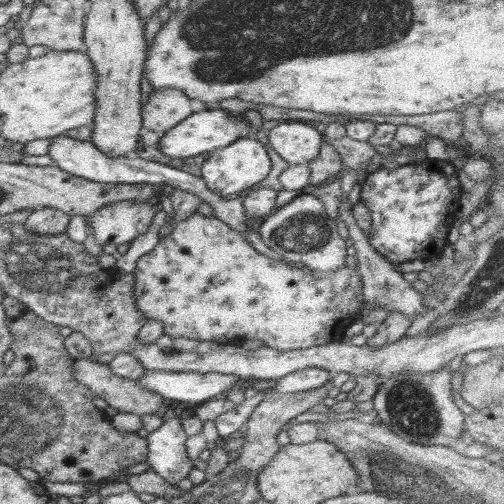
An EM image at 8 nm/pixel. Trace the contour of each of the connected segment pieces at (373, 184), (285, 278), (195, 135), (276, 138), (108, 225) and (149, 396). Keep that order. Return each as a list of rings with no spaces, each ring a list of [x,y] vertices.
[[[428,158],[370,173],[360,184],[360,202],[372,213],[369,244],[392,264],[442,257],[444,246],[450,244],[448,233],[459,218],[461,177],[450,161]]]
[[[201,213],[192,214],[187,220],[178,221],[174,224],[174,230],[168,239],[163,239],[154,250],[144,255],[136,262],[134,275],[134,296],[136,296],[136,306],[142,310],[147,320],[158,320],[162,322],[164,335],[175,338],[187,337],[192,341],[209,341],[217,344],[240,344],[245,340],[260,340],[267,348],[278,351],[294,351],[299,349],[321,346],[324,344],[343,342],[343,336],[347,326],[356,321],[358,308],[364,302],[363,281],[357,267],[344,266],[340,270],[333,272],[318,272],[305,268],[297,268],[294,263],[285,264],[274,258],[264,256],[256,251],[243,237],[241,232],[233,230],[228,224],[221,222],[214,216],[206,218]]]
[[[217,106],[211,109],[205,108],[192,113],[188,118],[161,135],[157,148],[171,158],[195,157],[203,152],[210,153],[214,149],[231,145],[232,142],[242,138],[247,127],[248,122],[238,113],[230,113],[228,110],[222,110]]]
[[[284,121],[266,131],[270,146],[290,164],[307,164],[327,141],[317,129],[301,121]]]
[[[138,200],[106,204],[87,217],[87,229],[98,246],[113,244],[123,250],[148,231],[159,210],[158,203]]]
[[[89,358],[76,359],[74,360],[74,366],[72,366],[72,373],[74,373],[74,378],[78,382],[86,385],[94,394],[106,400],[109,406],[116,408],[119,413],[128,412],[140,416],[143,414],[156,415],[160,412],[163,401],[162,396],[152,392],[152,390],[146,390],[137,380],[122,378],[114,374],[106,364],[92,361]]]

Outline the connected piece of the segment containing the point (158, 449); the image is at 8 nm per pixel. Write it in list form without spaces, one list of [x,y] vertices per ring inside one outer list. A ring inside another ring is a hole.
[[[175,402],[161,427],[150,432],[146,438],[148,470],[152,469],[172,485],[188,477],[194,468],[185,443],[188,436],[179,416],[182,407]]]

